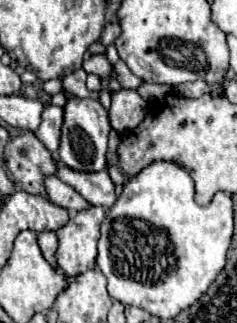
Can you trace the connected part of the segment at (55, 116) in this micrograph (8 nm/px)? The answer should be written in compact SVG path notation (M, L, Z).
M48 105L44 109L44 117L40 127L34 131L36 137L40 137L40 141L44 143L44 147L52 153L58 151L58 143L60 143L60 127L62 127L62 107L54 107Z

